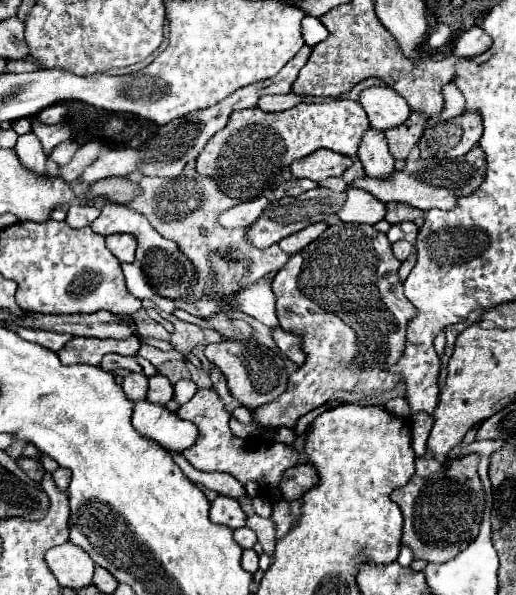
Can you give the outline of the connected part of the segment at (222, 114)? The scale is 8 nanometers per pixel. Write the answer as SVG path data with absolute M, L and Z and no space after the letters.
M302 46L298 50L298 54L274 76L274 78L268 78L268 80L262 80L262 82L256 82L256 84L250 84L250 86L244 86L242 90L236 90L234 94L230 94L228 98L224 98L222 102L206 108L206 110L198 110L198 112L190 112L182 118L176 118L164 126L158 128L158 134L146 144L146 148L142 150L142 164L138 166L138 172L144 172L148 176L166 176L166 178L174 178L174 176L180 176L184 166L194 160L202 148L206 146L206 142L226 126L230 114L234 110L244 110L244 108L254 108L258 104L258 100L266 94L290 94L292 92L292 84L300 72L300 68L306 64L308 60L308 54L312 52L310 46Z

